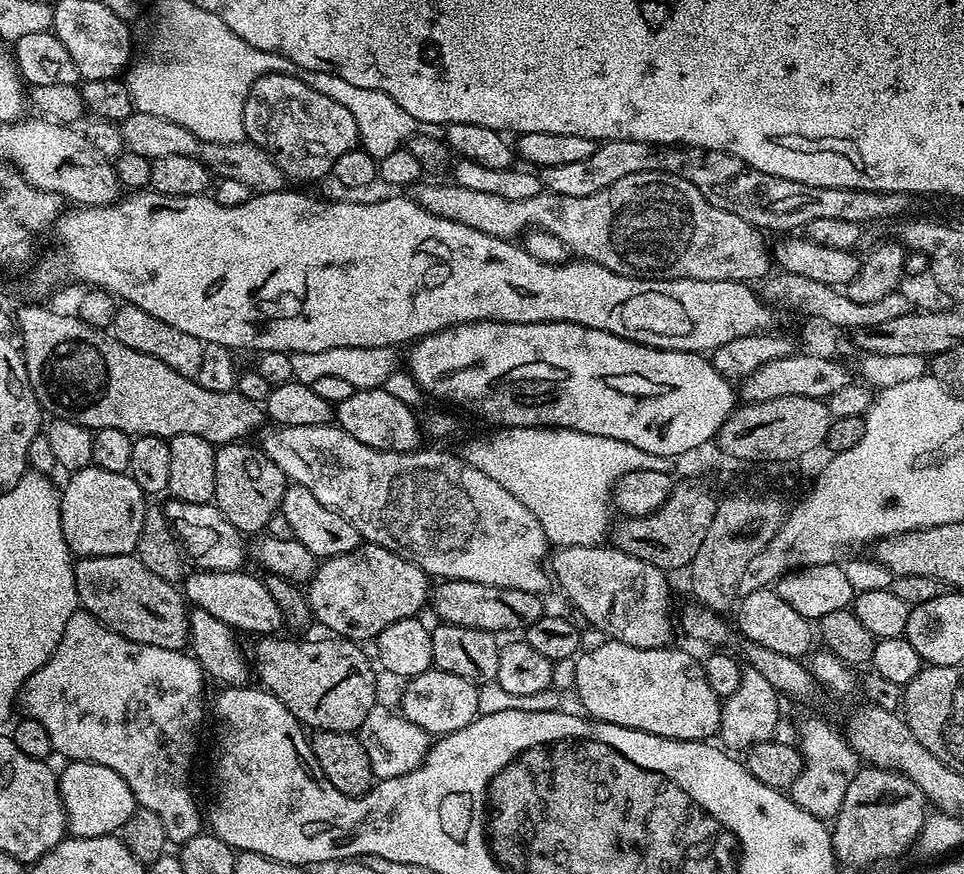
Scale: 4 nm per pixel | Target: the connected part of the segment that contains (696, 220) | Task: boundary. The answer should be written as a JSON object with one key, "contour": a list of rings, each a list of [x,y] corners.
{"contour":[[[663,170],[626,174],[626,178],[618,178],[618,182],[598,190],[598,194],[586,194],[586,198],[570,198],[541,190],[534,198],[511,200],[510,198],[498,198],[496,194],[480,193],[479,190],[466,190],[464,186],[458,186],[454,182],[447,183],[421,182],[415,185],[416,203],[430,210],[430,214],[438,214],[442,218],[462,222],[464,226],[482,230],[482,234],[490,234],[494,238],[503,240],[512,240],[516,238],[516,235],[519,237],[529,230],[549,232],[568,247],[573,257],[593,260],[598,266],[606,266],[606,270],[617,272],[619,276],[633,276],[635,280],[759,282],[774,268],[769,245],[767,248],[763,238],[760,237],[763,236],[761,229],[738,218],[738,214],[730,214],[730,210],[722,210],[706,202],[698,186]]]}

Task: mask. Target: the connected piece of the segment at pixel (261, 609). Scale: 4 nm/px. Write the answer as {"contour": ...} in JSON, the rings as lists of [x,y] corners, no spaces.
{"contour":[[[248,570],[189,571],[182,580],[182,595],[192,608],[201,608],[206,610],[206,614],[214,614],[214,618],[218,618],[218,622],[230,625],[240,634],[256,632],[257,637],[270,636],[279,633],[284,628],[282,610],[278,610],[278,605],[274,602],[270,590],[266,590],[263,579],[259,575],[251,576]]]}

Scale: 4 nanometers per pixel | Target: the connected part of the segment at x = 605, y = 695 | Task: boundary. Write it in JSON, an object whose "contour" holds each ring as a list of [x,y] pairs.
{"contour":[[[608,638],[597,648],[581,651],[575,657],[577,666],[574,695],[580,699],[585,713],[593,720],[605,720],[608,724],[626,726],[649,732],[671,740],[711,741],[720,730],[720,705],[722,698],[710,690],[706,682],[704,665],[677,646],[667,648],[635,648]]]}

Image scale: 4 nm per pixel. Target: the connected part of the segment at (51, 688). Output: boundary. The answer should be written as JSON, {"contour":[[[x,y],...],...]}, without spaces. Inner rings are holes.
{"contour":[[[77,610],[69,618],[66,628],[62,631],[61,641],[57,643],[53,653],[44,665],[38,670],[34,670],[24,685],[20,688],[18,697],[19,711],[29,720],[42,722],[46,734],[50,734],[53,753],[61,752],[65,761],[89,760],[98,766],[110,766],[114,774],[122,774],[126,786],[134,794],[137,805],[146,810],[152,810],[161,819],[162,826],[165,827],[167,839],[173,845],[179,846],[186,843],[190,838],[201,835],[200,828],[200,808],[196,805],[196,796],[192,793],[192,759],[196,756],[196,731],[200,728],[200,723],[204,720],[204,684],[206,677],[204,671],[200,669],[200,663],[187,651],[162,650],[162,646],[146,646],[133,640],[128,640],[125,636],[120,636],[114,630],[110,630],[104,624],[100,624],[90,613]]]}

